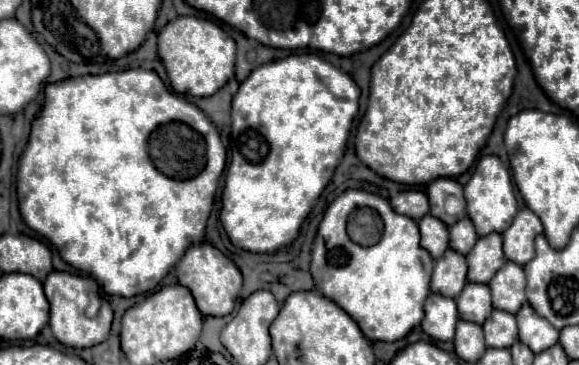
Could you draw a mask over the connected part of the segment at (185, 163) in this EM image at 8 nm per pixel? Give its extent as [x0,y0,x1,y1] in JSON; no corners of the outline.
[17,69,225,297]

